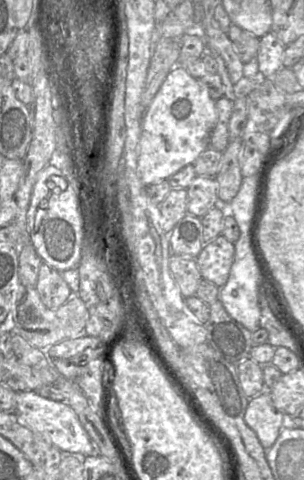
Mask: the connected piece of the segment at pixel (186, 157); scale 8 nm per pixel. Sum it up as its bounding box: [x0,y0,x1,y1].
[138,65,217,185]

